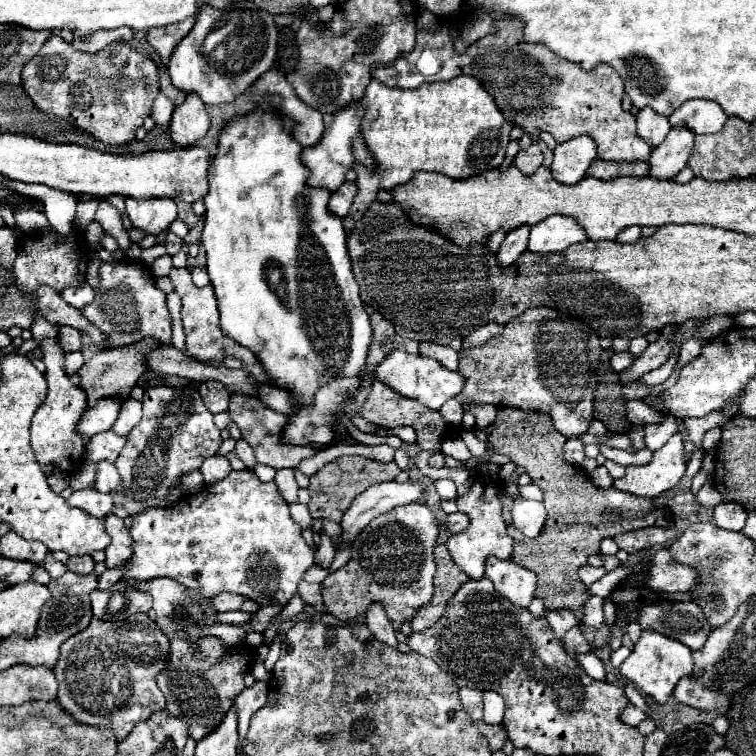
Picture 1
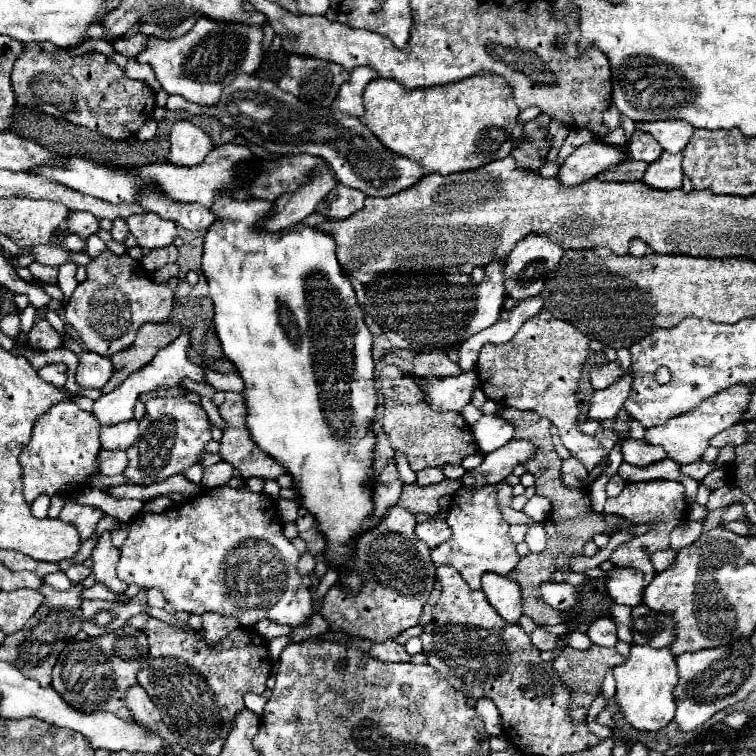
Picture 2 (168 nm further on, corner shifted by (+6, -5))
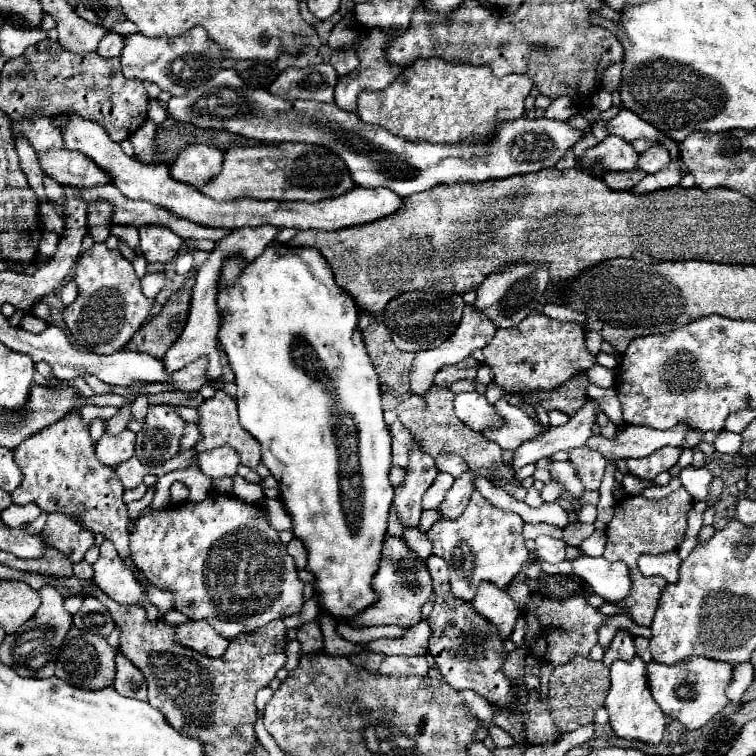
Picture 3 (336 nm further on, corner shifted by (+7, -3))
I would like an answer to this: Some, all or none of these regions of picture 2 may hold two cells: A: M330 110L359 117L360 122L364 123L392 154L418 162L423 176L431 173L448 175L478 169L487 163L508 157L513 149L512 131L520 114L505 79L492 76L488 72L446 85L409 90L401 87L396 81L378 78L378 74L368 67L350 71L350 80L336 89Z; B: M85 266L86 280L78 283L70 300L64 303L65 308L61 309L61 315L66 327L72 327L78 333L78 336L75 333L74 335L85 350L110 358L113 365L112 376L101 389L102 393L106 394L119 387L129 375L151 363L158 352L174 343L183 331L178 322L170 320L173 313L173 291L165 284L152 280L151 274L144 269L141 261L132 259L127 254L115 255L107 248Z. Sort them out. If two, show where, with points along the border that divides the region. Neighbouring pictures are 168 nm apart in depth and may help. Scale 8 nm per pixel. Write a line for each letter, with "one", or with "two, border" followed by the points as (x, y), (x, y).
A: two, border (377, 78), (372, 79), (364, 87), (362, 93), (364, 112), (361, 118)
B: two, border (169, 320), (162, 324), (145, 323), (136, 332), (131, 345), (115, 353), (110, 358)

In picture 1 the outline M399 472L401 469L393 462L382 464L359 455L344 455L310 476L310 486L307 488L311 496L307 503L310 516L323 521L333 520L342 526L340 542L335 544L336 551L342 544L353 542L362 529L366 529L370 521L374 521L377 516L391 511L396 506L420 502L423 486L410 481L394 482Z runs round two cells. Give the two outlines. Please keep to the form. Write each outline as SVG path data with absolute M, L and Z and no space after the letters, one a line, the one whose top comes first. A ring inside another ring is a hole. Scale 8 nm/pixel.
M344 455L341 458L336 458L309 478L310 486L307 488L311 496L307 503L309 514L313 519L320 518L323 521L333 520L340 523L344 513L350 508L358 494L373 484L394 480L399 472L401 469L393 462L382 464L359 455Z
M406 481L405 483L379 482L373 484L358 497L354 498L350 508L342 517L342 532L340 542L335 544L335 550L339 550L342 544L351 543L362 529L374 521L374 518L391 511L396 506L420 502L423 496L423 486L420 483Z

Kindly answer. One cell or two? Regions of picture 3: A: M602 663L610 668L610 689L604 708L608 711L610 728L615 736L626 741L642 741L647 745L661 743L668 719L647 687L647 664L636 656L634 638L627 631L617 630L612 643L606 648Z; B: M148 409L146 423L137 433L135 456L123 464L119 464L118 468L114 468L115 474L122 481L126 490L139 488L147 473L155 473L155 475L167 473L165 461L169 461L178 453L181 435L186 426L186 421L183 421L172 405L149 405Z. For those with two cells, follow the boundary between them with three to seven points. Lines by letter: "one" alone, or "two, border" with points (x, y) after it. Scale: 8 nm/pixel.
A: two, border (636, 656), (629, 661), (615, 660), (610, 667)
B: two, border (135, 456), (146, 464), (156, 465), (164, 463)

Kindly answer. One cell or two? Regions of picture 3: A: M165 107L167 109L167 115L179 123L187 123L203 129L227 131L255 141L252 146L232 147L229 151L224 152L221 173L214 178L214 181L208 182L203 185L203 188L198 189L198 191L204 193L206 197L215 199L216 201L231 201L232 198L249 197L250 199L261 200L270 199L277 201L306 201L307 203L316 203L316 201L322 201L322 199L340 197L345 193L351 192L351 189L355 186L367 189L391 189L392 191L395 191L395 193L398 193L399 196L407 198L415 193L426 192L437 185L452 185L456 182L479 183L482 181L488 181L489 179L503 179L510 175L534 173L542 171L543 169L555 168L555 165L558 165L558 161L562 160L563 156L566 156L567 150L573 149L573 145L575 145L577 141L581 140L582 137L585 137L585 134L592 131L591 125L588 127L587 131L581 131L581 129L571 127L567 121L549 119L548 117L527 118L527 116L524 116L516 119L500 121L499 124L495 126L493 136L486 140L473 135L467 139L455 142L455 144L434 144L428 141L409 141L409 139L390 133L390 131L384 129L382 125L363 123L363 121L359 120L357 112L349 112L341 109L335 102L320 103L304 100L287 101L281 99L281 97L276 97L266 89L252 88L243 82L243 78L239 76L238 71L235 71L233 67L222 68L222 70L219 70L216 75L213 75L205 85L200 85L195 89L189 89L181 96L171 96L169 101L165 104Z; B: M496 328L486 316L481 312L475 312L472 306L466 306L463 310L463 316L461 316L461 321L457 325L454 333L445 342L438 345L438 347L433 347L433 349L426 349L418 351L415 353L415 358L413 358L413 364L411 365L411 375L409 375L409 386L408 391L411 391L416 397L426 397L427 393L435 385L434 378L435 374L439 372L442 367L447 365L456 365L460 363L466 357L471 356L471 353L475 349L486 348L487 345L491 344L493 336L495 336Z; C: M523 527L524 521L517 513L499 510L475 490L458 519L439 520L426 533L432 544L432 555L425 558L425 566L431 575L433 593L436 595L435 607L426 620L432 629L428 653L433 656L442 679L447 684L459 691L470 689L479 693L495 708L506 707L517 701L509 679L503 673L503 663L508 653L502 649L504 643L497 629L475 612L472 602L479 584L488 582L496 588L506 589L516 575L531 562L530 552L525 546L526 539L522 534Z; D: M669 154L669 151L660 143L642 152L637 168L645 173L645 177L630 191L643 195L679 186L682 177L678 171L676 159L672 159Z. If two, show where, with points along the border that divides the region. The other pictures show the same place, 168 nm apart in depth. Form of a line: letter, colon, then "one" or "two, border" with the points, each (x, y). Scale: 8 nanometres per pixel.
A: two, border (255, 143), (300, 141), (322, 144), (344, 162), (356, 185)
B: one
C: two, border (432, 554), (440, 556), (448, 567), (447, 580), (450, 593), (456, 599), (471, 602)
D: two, border (672, 159), (667, 166), (657, 172), (645, 174)

